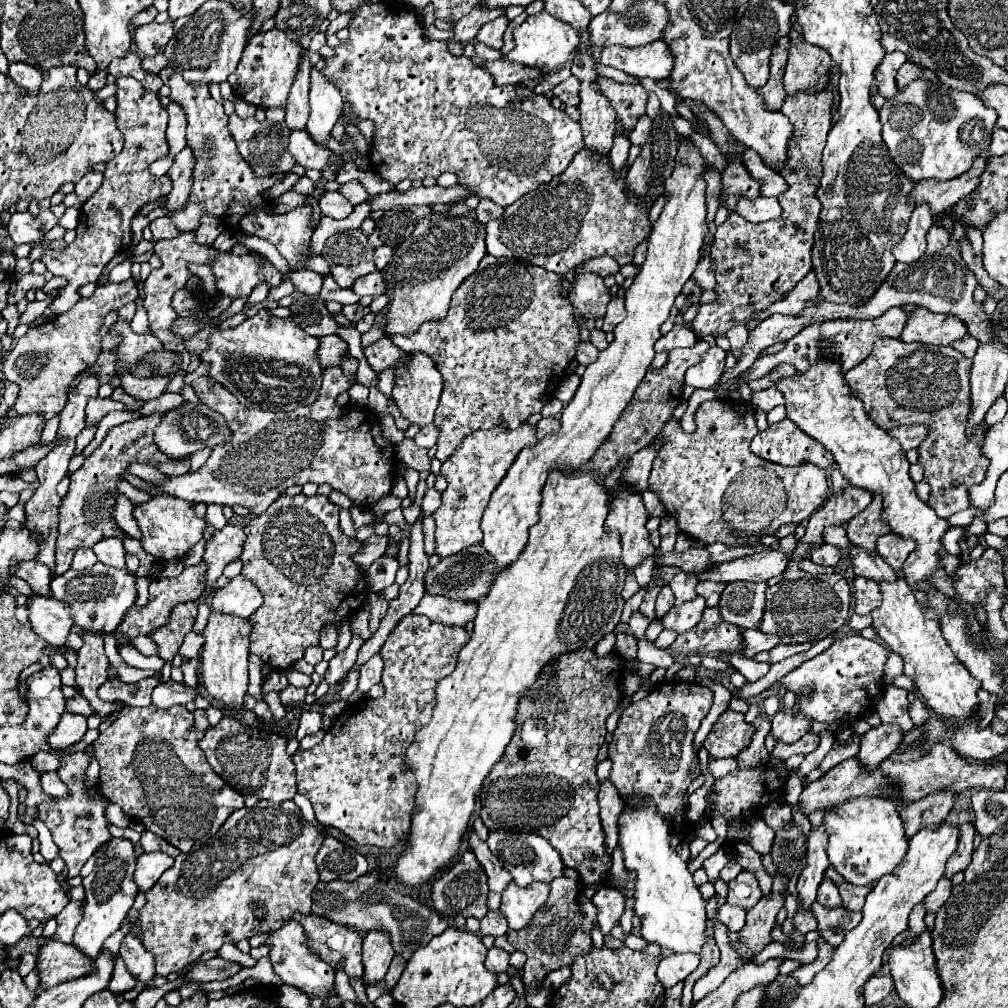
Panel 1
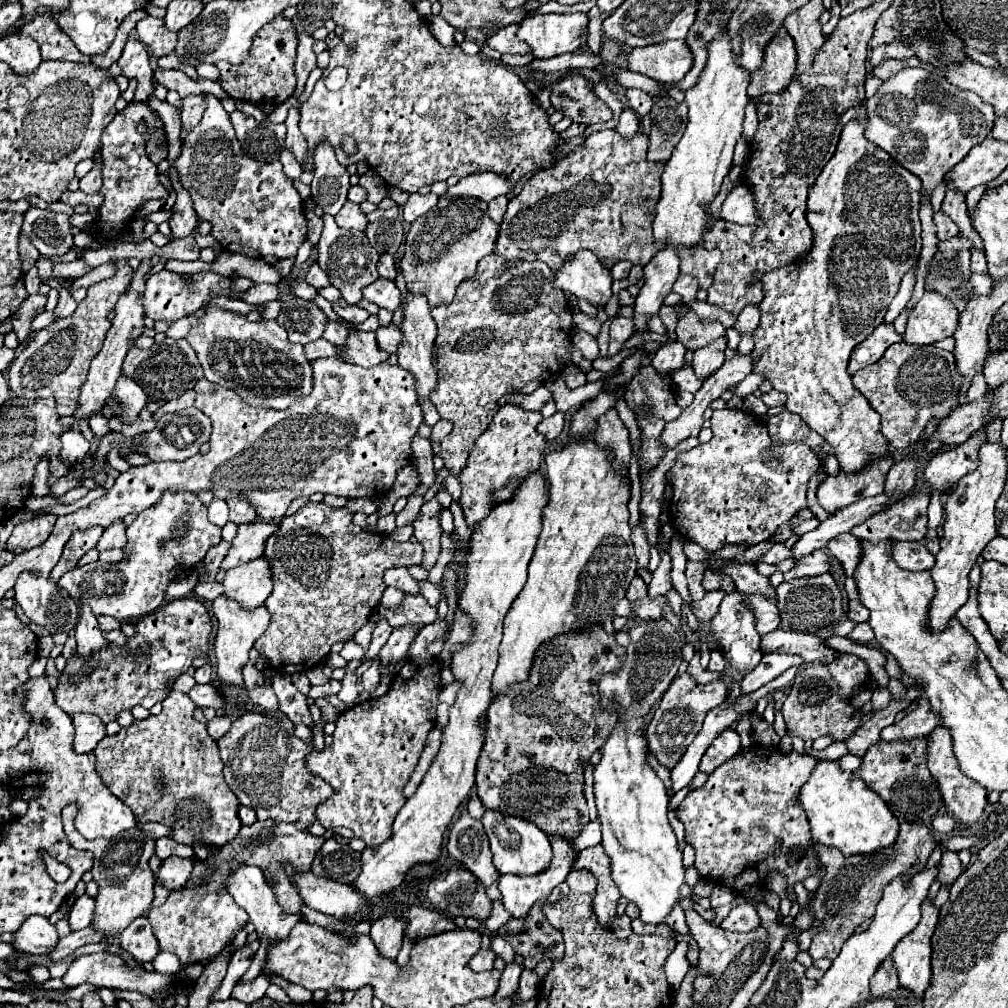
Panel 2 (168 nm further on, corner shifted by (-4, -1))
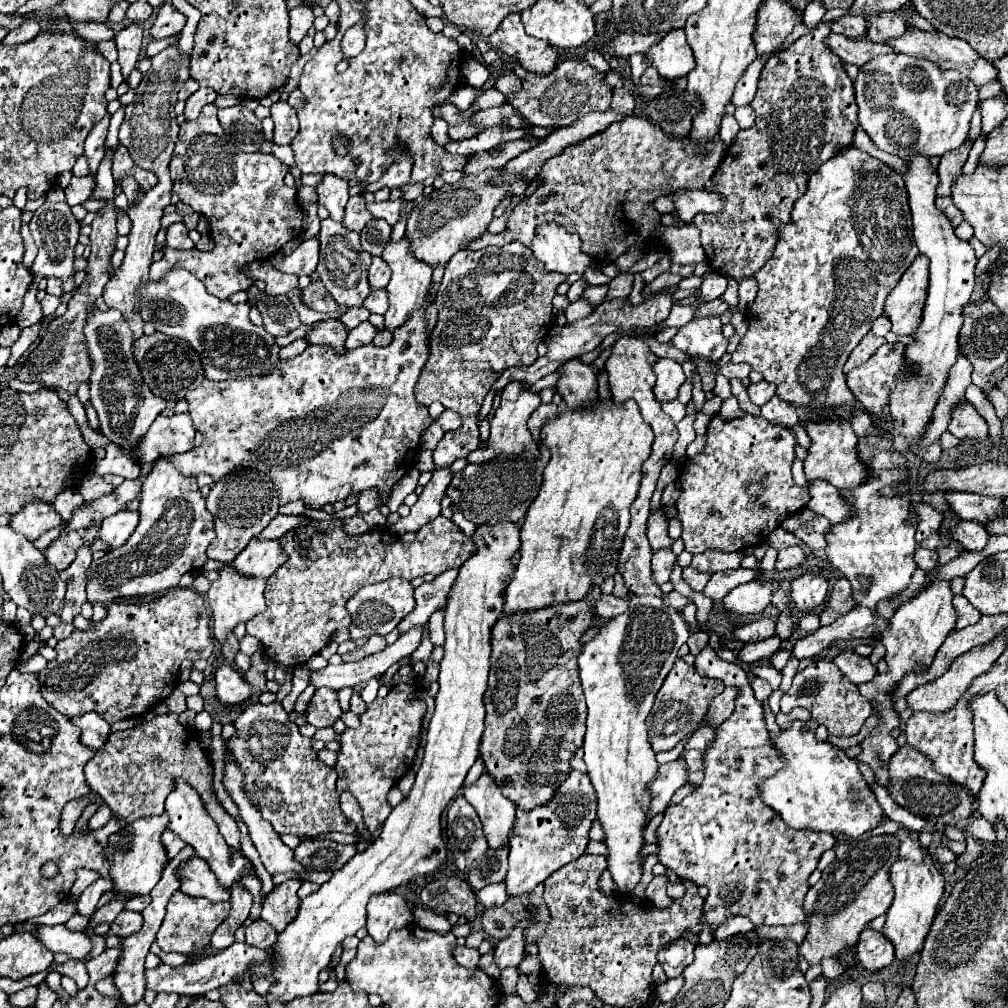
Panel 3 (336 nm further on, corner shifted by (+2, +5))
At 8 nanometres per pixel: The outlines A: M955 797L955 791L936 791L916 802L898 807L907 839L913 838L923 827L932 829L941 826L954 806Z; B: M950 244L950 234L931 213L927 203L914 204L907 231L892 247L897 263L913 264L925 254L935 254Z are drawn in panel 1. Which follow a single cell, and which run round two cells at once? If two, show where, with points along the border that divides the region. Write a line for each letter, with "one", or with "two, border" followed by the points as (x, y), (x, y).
A: one
B: two, border (936, 222), (926, 231), (926, 253)

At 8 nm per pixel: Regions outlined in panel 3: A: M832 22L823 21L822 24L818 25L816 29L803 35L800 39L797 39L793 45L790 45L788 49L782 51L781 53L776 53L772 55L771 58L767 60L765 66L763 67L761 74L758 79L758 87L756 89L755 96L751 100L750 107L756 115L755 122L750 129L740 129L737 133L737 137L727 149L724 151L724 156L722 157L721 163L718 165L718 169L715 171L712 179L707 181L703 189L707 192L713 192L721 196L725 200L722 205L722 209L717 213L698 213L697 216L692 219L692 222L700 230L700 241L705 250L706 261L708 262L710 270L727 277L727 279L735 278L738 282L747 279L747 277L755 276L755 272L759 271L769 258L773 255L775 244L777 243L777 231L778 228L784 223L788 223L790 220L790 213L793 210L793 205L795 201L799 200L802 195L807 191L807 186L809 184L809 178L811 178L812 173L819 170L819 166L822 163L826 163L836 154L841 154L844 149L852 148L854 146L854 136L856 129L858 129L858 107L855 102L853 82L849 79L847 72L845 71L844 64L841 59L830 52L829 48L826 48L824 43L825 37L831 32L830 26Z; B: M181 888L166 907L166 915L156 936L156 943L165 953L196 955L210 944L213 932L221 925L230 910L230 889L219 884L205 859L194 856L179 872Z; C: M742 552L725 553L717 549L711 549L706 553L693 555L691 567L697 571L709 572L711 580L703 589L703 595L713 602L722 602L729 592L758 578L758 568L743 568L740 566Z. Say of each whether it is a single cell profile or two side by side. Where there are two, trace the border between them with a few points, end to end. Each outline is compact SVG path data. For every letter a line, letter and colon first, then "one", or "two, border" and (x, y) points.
A: one
B: two, border (179, 890), (189, 895), (205, 897), (214, 903), (229, 902)
C: two, border (739, 565), (734, 569), (728, 568), (711, 573)

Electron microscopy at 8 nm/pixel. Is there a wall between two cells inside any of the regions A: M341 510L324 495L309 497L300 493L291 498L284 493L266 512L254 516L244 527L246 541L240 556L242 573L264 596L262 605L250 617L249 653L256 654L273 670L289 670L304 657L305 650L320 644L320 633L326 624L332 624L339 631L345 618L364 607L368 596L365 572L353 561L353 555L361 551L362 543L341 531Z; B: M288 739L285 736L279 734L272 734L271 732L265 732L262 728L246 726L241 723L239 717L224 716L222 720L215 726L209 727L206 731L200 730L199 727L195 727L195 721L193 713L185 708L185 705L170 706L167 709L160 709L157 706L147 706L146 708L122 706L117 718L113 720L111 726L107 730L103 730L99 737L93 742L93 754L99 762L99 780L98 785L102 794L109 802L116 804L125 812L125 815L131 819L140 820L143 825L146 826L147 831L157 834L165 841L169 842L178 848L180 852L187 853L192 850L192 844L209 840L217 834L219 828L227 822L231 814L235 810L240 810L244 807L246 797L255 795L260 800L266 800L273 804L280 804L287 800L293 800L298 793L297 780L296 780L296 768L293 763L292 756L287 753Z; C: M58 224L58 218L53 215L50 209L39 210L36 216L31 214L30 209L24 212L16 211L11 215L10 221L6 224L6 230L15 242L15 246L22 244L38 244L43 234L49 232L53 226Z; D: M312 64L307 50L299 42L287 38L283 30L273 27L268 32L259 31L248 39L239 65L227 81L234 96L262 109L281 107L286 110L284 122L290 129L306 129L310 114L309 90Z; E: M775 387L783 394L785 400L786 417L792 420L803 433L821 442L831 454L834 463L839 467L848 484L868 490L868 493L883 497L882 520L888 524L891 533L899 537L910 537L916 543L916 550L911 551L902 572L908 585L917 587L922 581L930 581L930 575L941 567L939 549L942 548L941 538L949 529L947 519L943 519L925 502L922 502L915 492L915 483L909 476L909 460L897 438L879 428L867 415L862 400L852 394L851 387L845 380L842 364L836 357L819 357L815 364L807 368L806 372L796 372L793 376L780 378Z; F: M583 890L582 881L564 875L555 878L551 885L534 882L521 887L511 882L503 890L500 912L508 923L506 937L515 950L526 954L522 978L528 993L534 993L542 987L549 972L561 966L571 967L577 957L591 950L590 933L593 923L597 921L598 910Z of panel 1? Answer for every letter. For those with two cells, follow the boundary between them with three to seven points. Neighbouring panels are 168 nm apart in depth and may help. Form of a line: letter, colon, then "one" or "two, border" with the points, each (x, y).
A: one
B: two, border (206, 731), (197, 743), (208, 765), (228, 785), (245, 797)
C: one
D: two, border (302, 49), (300, 51), (300, 61), (284, 106)
E: one
F: two, border (550, 885), (548, 897), (534, 912), (530, 923), (520, 929), (508, 931)

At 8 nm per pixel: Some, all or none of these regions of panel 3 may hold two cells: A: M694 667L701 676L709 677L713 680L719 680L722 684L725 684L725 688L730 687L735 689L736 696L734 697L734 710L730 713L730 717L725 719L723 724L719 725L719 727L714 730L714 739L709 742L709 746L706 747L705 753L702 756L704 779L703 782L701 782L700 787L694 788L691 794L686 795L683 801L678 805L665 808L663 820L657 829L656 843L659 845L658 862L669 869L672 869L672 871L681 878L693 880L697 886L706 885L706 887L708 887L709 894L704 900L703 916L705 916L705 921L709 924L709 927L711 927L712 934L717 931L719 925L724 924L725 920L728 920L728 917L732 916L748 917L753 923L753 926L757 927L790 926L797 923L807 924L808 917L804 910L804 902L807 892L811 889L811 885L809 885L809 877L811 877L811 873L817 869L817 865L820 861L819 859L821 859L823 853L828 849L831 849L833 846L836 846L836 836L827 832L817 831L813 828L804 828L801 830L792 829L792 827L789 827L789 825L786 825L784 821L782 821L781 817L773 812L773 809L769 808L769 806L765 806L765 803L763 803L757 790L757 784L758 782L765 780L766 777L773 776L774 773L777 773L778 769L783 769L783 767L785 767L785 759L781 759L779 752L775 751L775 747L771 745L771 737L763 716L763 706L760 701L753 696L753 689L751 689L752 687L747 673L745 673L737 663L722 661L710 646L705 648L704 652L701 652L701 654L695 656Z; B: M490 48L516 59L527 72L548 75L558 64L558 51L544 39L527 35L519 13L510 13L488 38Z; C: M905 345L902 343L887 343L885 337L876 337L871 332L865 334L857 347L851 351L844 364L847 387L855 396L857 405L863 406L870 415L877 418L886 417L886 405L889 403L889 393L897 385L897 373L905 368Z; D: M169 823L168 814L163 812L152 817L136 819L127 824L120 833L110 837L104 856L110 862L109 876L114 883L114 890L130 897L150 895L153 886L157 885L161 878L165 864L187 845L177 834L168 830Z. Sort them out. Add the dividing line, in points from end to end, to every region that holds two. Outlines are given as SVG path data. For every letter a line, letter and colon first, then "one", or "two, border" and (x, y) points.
A: one
B: one
C: two, border (885, 341), (867, 360), (846, 374)
D: two, border (167, 830), (162, 834), (161, 839), (166, 855), (169, 858)

